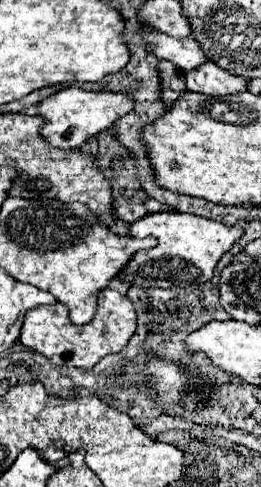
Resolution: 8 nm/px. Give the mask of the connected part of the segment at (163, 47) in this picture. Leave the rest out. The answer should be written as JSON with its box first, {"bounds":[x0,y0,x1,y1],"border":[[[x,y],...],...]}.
{"bounds":[145,31,209,71],"border":[[[149,31],[145,37],[149,41],[149,49],[159,59],[175,63],[181,71],[197,69],[209,61],[209,57],[203,53],[203,49],[199,47],[199,43],[195,39],[173,39],[159,31],[155,31],[155,33]]]}

